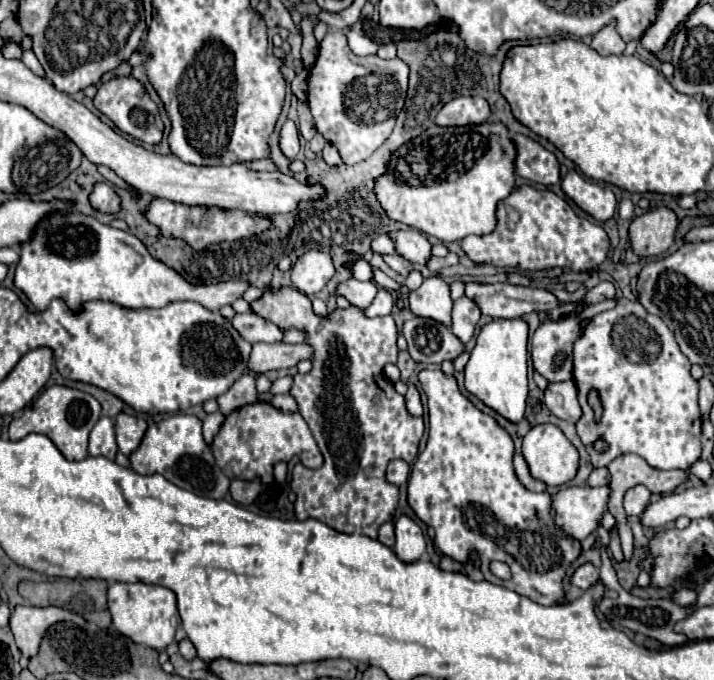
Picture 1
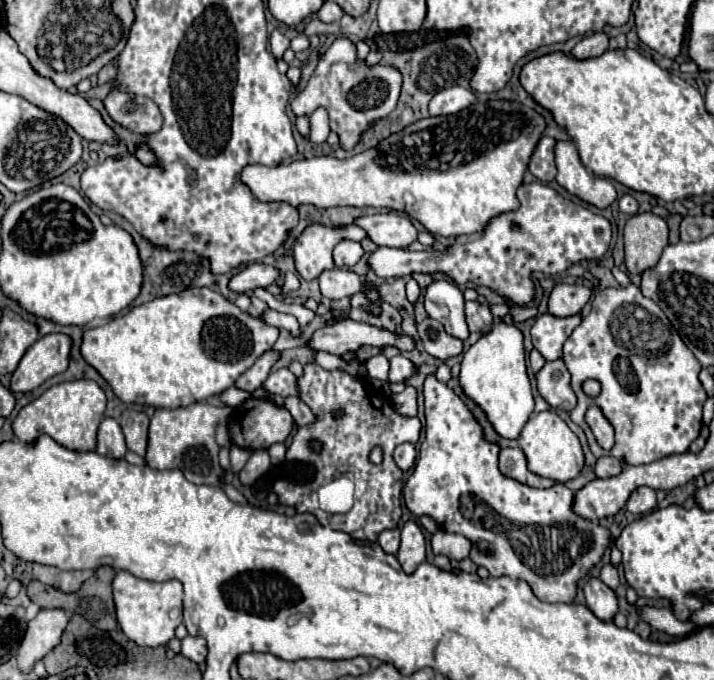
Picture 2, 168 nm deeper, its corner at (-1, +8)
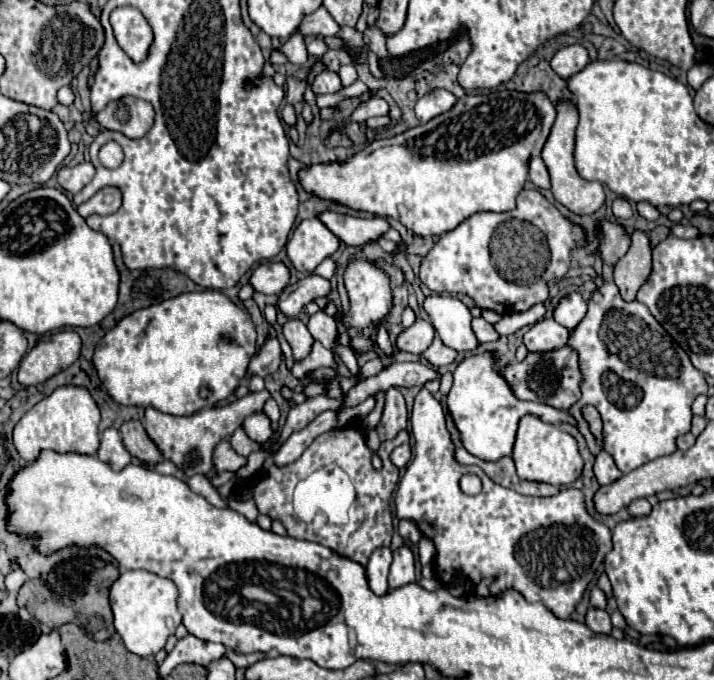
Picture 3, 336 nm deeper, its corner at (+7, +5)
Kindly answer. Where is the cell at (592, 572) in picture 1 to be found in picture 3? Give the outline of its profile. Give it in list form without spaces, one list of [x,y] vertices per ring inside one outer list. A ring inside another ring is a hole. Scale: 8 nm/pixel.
[[[589,608],[585,614],[585,622],[591,630],[595,630],[599,634],[609,634],[613,628],[609,614],[605,610],[599,610],[599,608]]]

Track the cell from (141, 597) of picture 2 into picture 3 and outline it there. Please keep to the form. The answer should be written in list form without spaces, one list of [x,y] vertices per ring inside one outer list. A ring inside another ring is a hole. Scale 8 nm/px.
[[[123,570],[111,586],[109,600],[115,616],[115,630],[123,638],[127,650],[137,656],[153,656],[163,650],[167,638],[181,624],[175,584],[147,570]]]

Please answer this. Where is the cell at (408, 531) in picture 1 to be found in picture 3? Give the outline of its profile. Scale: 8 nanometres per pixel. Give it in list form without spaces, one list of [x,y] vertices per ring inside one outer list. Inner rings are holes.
[[[407,544],[393,552],[393,564],[389,572],[389,588],[399,588],[415,580],[415,556]]]

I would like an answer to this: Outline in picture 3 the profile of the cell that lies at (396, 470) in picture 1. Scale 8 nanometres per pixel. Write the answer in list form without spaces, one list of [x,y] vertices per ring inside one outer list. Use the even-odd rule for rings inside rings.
[[[401,444],[401,446],[397,446],[397,448],[391,452],[391,460],[393,460],[393,464],[395,464],[397,468],[403,468],[403,466],[409,462],[409,458],[411,458],[411,446],[409,446],[409,444]]]

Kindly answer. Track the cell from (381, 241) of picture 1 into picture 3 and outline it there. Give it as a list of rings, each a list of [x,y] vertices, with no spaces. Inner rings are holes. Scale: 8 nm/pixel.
[[[319,218],[303,220],[287,242],[287,256],[299,272],[313,272],[325,258],[329,258],[341,240],[321,224]]]

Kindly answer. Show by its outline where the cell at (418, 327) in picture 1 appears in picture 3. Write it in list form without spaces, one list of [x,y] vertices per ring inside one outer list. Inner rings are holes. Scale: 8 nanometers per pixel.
[[[435,336],[433,338],[433,344],[421,354],[431,366],[445,366],[445,364],[451,364],[453,360],[455,360],[455,356],[457,356],[457,352],[453,350],[453,348],[447,348],[443,342],[441,342],[441,338],[439,336]]]

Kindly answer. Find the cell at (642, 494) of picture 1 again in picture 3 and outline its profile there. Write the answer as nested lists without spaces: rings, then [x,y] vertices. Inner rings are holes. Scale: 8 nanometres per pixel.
[[[641,498],[641,500],[633,500],[633,502],[627,506],[627,510],[629,510],[629,514],[631,514],[633,518],[639,518],[639,516],[647,516],[647,514],[651,512],[651,504],[649,504],[645,498]]]

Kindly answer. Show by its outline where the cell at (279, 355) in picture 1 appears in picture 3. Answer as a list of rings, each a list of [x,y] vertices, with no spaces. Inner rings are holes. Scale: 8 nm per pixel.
[[[415,320],[413,326],[405,328],[401,334],[397,334],[397,350],[421,354],[425,348],[429,348],[431,340],[435,336],[435,328],[427,320]]]

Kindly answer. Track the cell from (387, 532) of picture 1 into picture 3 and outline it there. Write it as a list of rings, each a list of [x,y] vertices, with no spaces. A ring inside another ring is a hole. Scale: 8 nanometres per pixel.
[[[377,548],[367,564],[367,578],[369,578],[369,588],[375,594],[385,594],[387,592],[387,576],[389,576],[389,566],[391,566],[391,548]]]

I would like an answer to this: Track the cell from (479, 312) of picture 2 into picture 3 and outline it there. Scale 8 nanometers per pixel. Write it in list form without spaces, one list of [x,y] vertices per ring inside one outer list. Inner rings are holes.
[[[481,316],[471,320],[471,328],[473,328],[473,332],[475,332],[475,336],[477,336],[479,342],[493,342],[493,340],[499,338],[499,334],[495,332],[495,328],[489,322],[485,322]]]

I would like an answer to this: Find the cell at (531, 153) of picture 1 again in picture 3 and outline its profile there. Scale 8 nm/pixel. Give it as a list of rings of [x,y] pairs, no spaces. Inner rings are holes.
[[[533,158],[529,162],[529,180],[537,188],[549,188],[549,172],[547,172],[547,166],[541,158]]]

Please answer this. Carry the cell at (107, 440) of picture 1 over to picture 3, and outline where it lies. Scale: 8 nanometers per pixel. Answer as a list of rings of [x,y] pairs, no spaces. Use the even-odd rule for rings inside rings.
[[[107,428],[101,434],[101,446],[99,446],[97,456],[99,460],[107,462],[113,470],[121,470],[131,462],[131,454],[125,450],[121,442],[121,434],[115,428]]]

